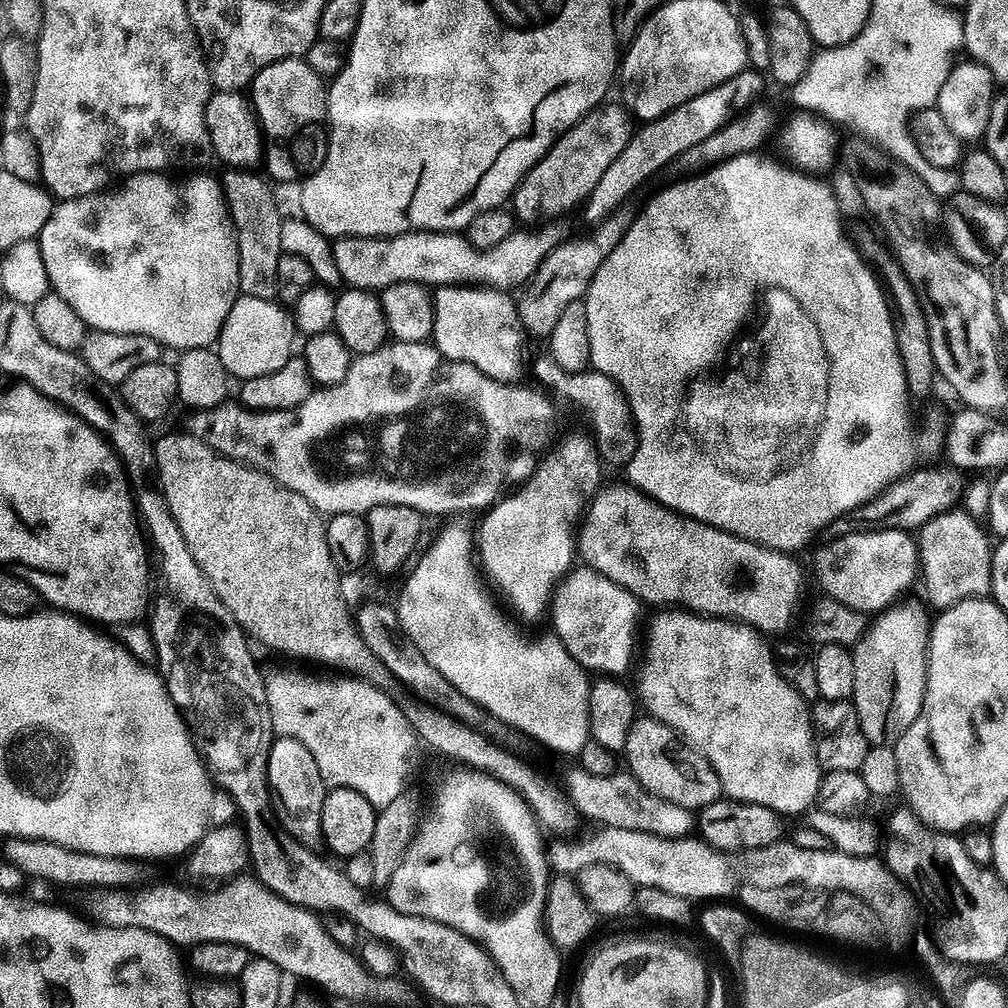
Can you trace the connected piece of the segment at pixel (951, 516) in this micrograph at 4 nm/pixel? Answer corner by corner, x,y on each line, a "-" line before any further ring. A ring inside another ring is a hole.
955,508
941,515
936,515
918,530
917,552
920,555
922,584
930,600
929,605
944,611
960,601
985,597
991,593
992,586
992,542
983,525
973,519
962,508

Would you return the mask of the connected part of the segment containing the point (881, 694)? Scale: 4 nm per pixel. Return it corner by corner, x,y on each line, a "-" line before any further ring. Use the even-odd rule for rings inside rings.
897,602
884,609
869,623
864,637
852,648
854,658
854,694
852,705
860,719
869,745
891,745
918,718
924,701
924,687
928,673
929,609
920,604

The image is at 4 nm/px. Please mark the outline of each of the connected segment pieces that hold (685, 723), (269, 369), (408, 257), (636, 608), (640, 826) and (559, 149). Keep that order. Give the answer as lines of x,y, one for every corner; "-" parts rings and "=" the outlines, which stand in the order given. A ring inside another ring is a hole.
660,610
656,617
652,620
652,625
648,628
648,645
644,648
644,661
640,664
640,692
638,688
638,700
642,705
643,711
647,715
652,716
656,720
660,720
668,728
671,728
673,732
679,734
691,747
697,749
700,755
705,756
710,762
710,766
718,774
718,782
722,789
723,795
730,800
741,800
743,804
757,804
758,806
766,806
770,810
779,812
781,817
789,818
788,816
796,816
807,813
809,809
816,803
816,795
818,794
818,786
820,785
820,778
822,775
822,769
818,758
816,757
816,740
812,737
812,713
810,711
809,701
804,700
799,694
798,690
794,690
794,686
790,686
790,682
786,682
786,678
782,678
780,673
780,667
776,664
776,657
773,649
768,649
768,644
763,635
757,632
755,628
751,628
748,624
741,624
739,620
725,620
723,618
717,618
715,616
701,616
698,612
689,612
687,610
=
241,293
237,295
230,313
227,314
226,322
223,323
216,351
229,377
245,381
273,373
284,366
293,357
294,338
295,319
282,304
=
544,222
539,226
529,227
528,232
517,230
511,232
506,242
498,242
493,248
478,249
468,241
467,235
460,232
403,232
397,236
346,236
337,239
332,246
334,262
340,271
340,279
349,288
366,288
383,290
398,282
414,282
425,286
443,286
445,284
462,284
465,286
483,286
512,290
515,284
523,285
532,279
540,264
559,244
566,239
560,222
=
576,566
557,583
552,593
550,628
562,646
566,646
569,654
589,673
620,678
632,664
632,647
636,644
632,635
636,632
640,608
641,601
622,586
610,582
610,578
587,566
=
579,766
573,768
573,772
568,776
566,791
573,806
585,821
597,820
597,825
605,828
638,830
642,834
654,834
675,840
693,835
698,824
693,809
683,808
650,794
627,771
617,770
610,776
599,776
585,772
=
605,102
585,114
570,130
563,132
550,146
550,150
524,175
516,187
510,204
517,221
532,226
536,216
560,218
563,212
583,205
589,194
598,186
598,178
606,174
610,162
626,150
634,131
634,117
623,103
-
516,207
516,208
515,208

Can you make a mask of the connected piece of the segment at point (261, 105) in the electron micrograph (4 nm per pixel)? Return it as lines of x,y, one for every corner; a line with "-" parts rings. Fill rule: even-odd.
291,56
266,66
252,79
250,103
256,109
265,137
284,140
295,137
299,128
316,124
328,115
328,90
325,77
310,70
307,59

